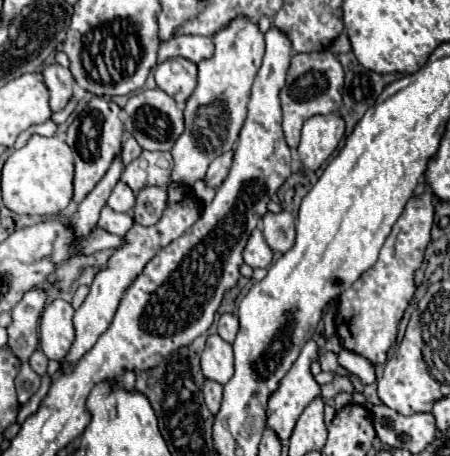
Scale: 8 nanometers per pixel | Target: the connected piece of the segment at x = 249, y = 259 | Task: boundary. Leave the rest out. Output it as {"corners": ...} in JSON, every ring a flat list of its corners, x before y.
{"corners":[[258,228,250,234,242,256,244,256,244,262,248,266,252,266,252,268,268,268,270,266,272,250,266,244,266,240,264,240,264,236,262,236,262,232]]}

